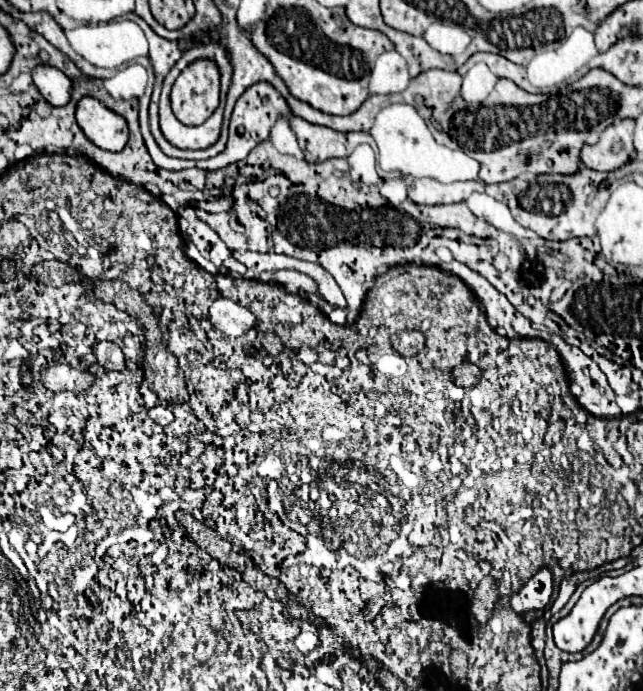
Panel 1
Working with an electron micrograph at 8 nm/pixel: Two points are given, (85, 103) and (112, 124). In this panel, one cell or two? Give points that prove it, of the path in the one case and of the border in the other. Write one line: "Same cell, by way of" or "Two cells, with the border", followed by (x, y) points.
Same cell, by way of (96, 119)

